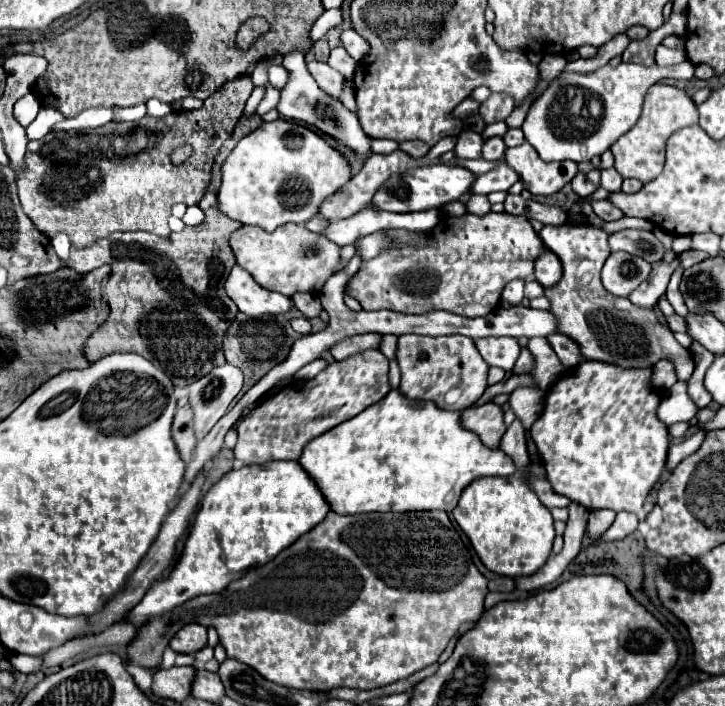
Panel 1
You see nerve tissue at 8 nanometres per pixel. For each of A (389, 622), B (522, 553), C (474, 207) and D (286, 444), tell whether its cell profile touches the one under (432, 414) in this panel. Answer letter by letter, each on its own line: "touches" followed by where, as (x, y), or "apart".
A: touches (388, 511)
B: touches (477, 479)
C: apart
D: touches (341, 423)

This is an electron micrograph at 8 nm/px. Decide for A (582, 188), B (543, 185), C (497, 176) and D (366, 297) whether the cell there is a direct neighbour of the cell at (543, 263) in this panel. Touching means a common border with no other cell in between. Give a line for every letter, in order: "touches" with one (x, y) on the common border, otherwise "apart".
A: apart
B: apart
C: apart
D: touches (535, 261)

